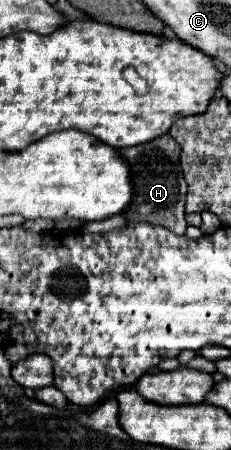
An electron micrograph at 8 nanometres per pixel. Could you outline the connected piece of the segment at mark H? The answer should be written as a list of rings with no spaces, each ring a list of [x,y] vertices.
[[[169,134],[145,144],[145,146],[131,146],[121,148],[121,156],[129,160],[133,166],[133,188],[135,188],[135,200],[127,214],[143,214],[143,216],[127,216],[129,220],[143,220],[149,224],[165,226],[175,234],[185,234],[187,222],[185,222],[185,194],[187,184],[183,180],[181,164],[179,164],[179,144],[173,142]]]

